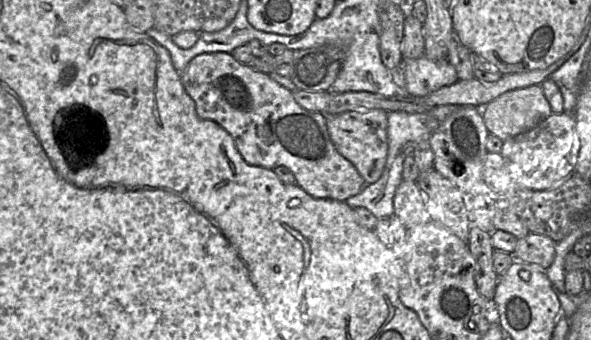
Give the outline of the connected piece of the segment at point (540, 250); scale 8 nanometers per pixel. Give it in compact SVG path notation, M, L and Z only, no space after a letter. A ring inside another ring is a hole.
M529 232L518 238L514 251L511 253L515 263L534 263L547 269L555 258L557 242L550 237Z

